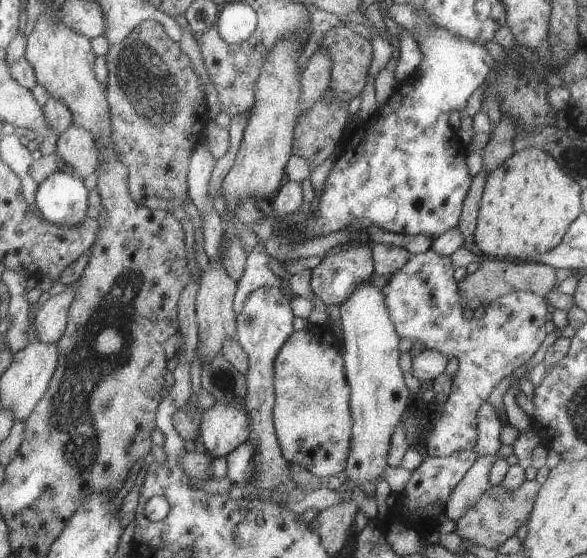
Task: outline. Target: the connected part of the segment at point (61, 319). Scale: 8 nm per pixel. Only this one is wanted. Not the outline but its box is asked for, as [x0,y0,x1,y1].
[32,283,76,344]

